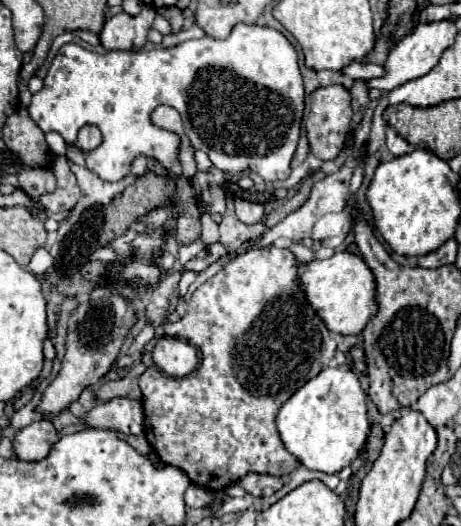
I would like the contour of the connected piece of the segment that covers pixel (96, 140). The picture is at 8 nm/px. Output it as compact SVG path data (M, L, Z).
M84 126L82 130L78 132L78 138L74 144L74 148L78 148L80 152L90 152L90 150L96 150L98 146L102 144L102 134L96 126Z

